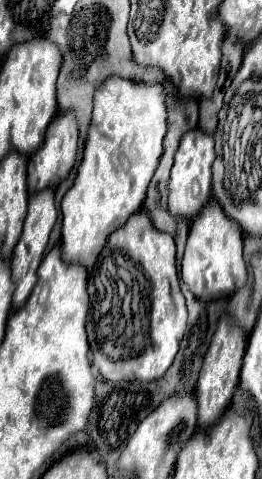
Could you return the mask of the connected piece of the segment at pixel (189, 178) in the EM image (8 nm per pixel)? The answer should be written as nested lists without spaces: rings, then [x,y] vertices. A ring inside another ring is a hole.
[[[195,128],[181,138],[169,180],[169,212],[179,218],[193,218],[211,198],[211,164],[215,160],[213,136]]]

